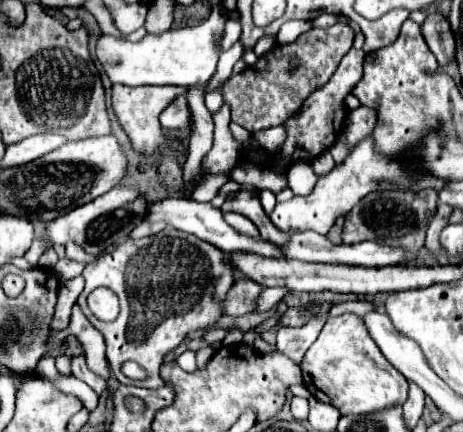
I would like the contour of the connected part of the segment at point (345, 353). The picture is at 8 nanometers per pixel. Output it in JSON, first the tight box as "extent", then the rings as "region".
{"extent":[301,301,409,415],"region":[[[309,301],[303,305],[303,317],[319,319],[325,317],[325,325],[317,337],[317,341],[309,347],[301,371],[303,383],[323,403],[329,403],[339,409],[341,415],[365,415],[377,409],[387,409],[407,399],[409,383],[377,349],[377,343],[369,337],[365,325],[361,325],[361,317],[353,313],[343,313],[339,317],[331,317],[329,309],[333,303],[317,303]]]}

